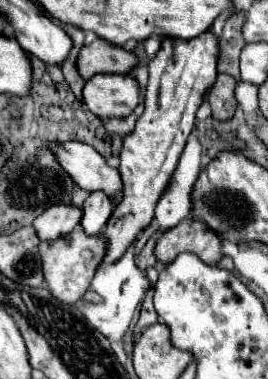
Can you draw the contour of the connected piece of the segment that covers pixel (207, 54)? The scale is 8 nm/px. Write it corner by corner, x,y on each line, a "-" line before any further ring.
206,31
194,39
164,37
160,51
148,63
150,77
144,93
144,111
136,119
134,131
126,135
120,153
118,171
122,175
124,195
102,231
106,237
106,255
102,263
116,263
154,219
156,203
168,187
188,135
194,129
196,109
202,95
208,87
212,87
218,75
218,49
218,37
212,31

